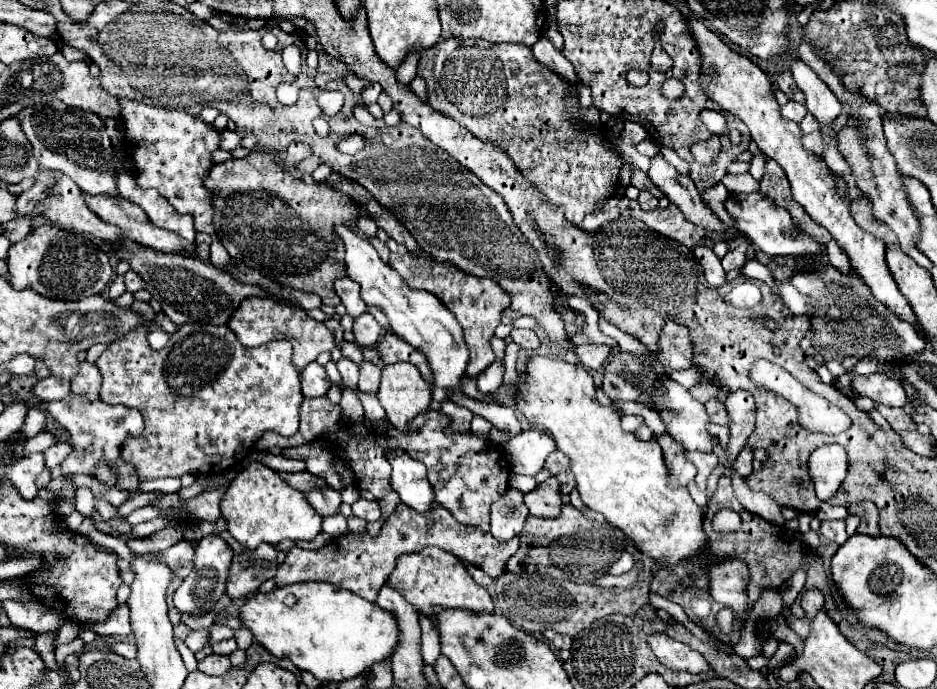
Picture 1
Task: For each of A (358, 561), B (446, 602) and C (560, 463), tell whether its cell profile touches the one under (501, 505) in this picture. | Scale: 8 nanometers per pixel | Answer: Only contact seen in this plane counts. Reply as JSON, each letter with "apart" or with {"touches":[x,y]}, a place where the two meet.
{"A":{"touches":[499,541]},"B":"apart","C":"apart"}

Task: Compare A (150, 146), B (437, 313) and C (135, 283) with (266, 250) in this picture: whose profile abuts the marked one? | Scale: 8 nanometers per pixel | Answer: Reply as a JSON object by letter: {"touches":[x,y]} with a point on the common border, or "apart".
{"A":{"touches":[212,200]},"B":{"touches":[342,243]},"C":"apart"}

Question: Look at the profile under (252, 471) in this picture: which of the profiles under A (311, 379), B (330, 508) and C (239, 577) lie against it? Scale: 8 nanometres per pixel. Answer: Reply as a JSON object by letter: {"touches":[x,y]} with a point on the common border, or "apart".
{"A":"apart","B":{"touches":[311,506]},"C":{"touches":[260,544]}}

